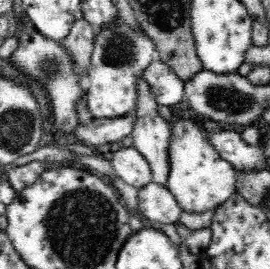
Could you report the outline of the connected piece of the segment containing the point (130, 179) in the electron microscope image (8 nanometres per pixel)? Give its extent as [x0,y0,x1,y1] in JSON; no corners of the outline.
[112,146,152,189]

